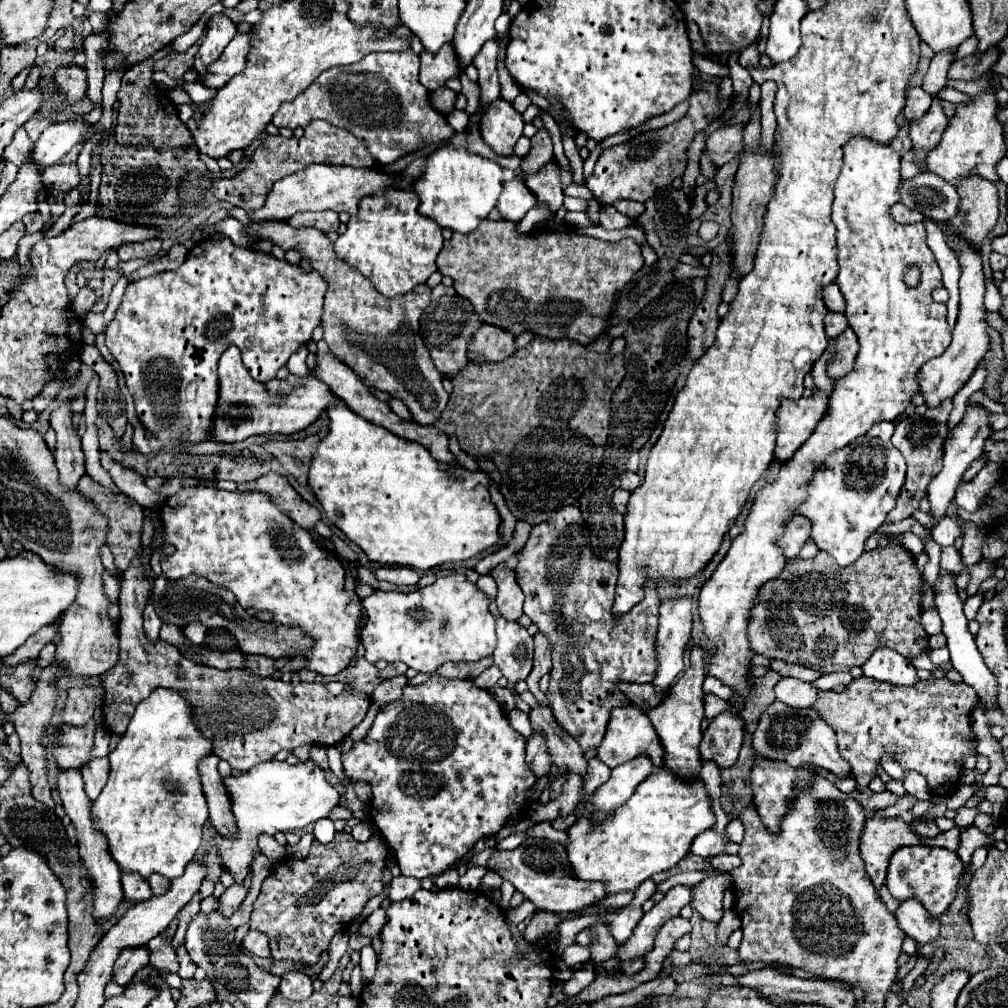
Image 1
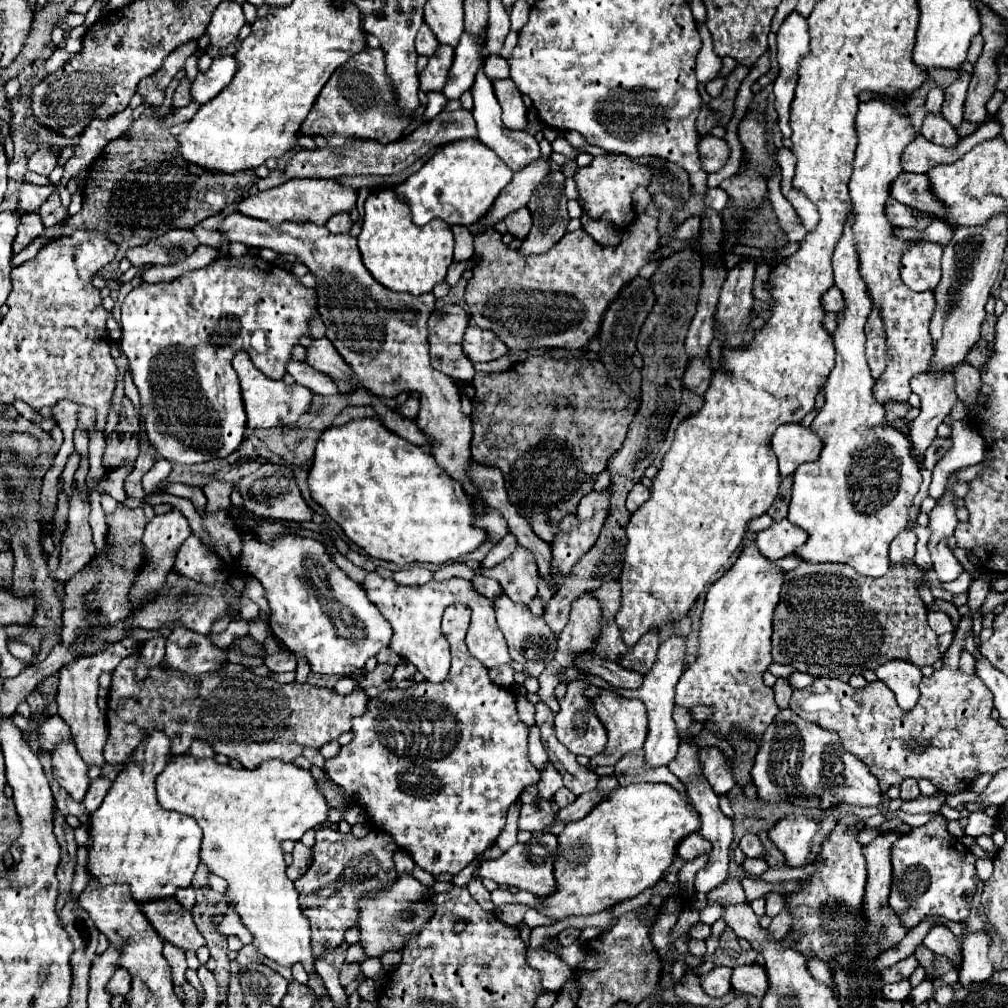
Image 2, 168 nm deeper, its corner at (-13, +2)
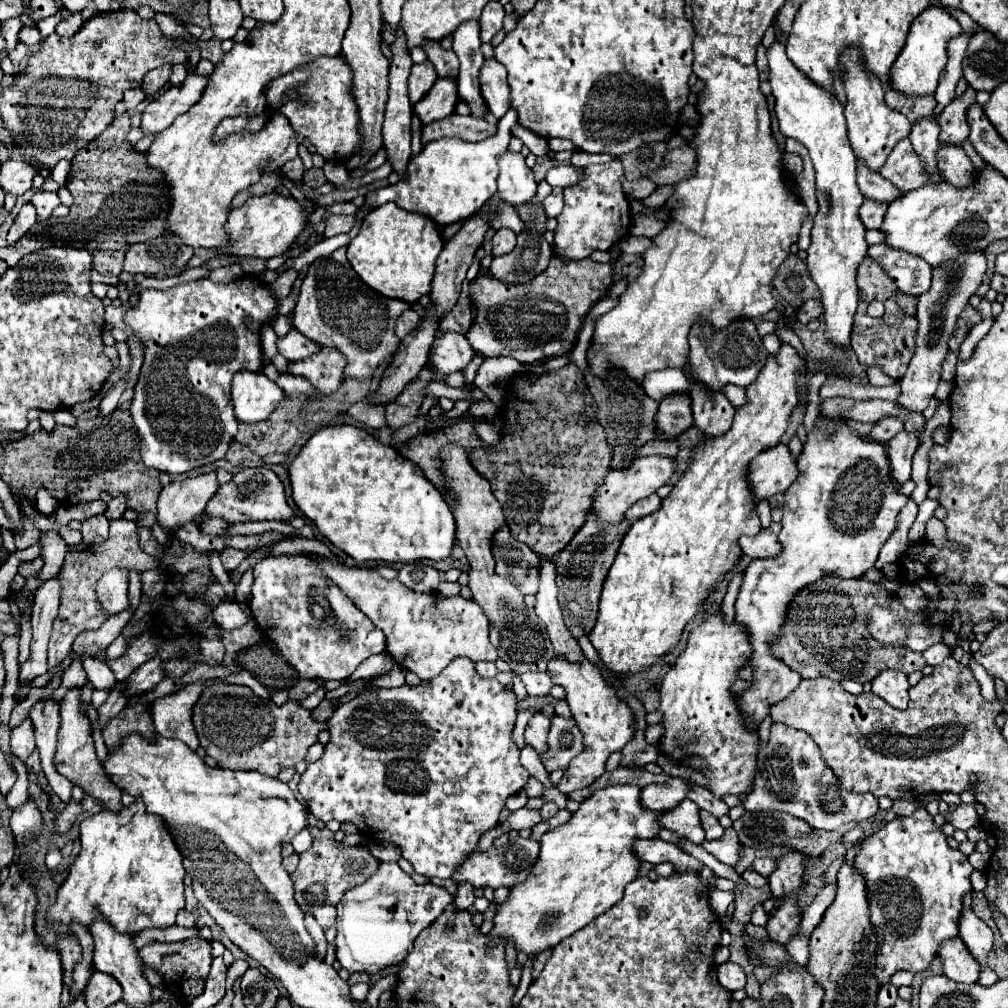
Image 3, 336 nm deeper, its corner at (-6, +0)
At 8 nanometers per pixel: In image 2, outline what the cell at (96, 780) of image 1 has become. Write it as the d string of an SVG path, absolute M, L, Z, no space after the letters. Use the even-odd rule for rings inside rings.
M98 777L98 779L94 779L90 783L90 789L88 789L86 797L84 797L84 805L86 805L88 813L92 813L92 811L96 811L100 807L100 803L104 801L110 787L112 787L112 781L108 777Z

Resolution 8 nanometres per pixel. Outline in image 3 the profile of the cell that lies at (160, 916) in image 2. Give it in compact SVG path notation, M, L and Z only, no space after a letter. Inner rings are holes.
M198 936L184 941L147 945L139 951L139 957L145 967L153 967L163 977L163 987L169 989L181 1005L187 1005L191 999L203 993L213 963L210 942Z

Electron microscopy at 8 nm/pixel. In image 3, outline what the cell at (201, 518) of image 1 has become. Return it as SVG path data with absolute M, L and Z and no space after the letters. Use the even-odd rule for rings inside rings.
M269 555L261 559L255 565L255 593L249 607L261 631L277 643L301 679L341 681L361 661L385 651L385 635L305 555Z

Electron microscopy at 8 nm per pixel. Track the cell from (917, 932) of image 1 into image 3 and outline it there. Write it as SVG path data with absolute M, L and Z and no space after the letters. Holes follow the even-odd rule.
M959 937L945 941L939 947L939 957L943 959L943 973L949 979L957 983L977 983L979 981L981 965L973 959L973 955L969 955L969 949Z

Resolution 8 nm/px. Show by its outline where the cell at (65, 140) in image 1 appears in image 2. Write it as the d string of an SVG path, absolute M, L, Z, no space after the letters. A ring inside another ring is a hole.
M42 145L28 161L28 169L40 175L50 175L58 165L58 155L52 153L52 145Z

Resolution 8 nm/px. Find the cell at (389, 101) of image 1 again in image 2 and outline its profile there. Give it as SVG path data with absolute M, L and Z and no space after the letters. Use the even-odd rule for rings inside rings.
M366 49L364 53L358 53L356 57L348 59L344 65L340 65L340 69L336 69L336 73L332 73L330 81L324 85L320 97L316 99L312 111L308 113L306 121L300 127L302 135L324 135L328 139L330 147L344 147L350 139L376 139L380 143L392 143L396 139L402 137L402 133L408 129L408 125L418 123L424 125L426 121L422 121L426 107L418 105L410 115L402 115L400 107L396 105L396 91L392 87L392 81L386 73L386 65L384 65L384 51L382 49Z

